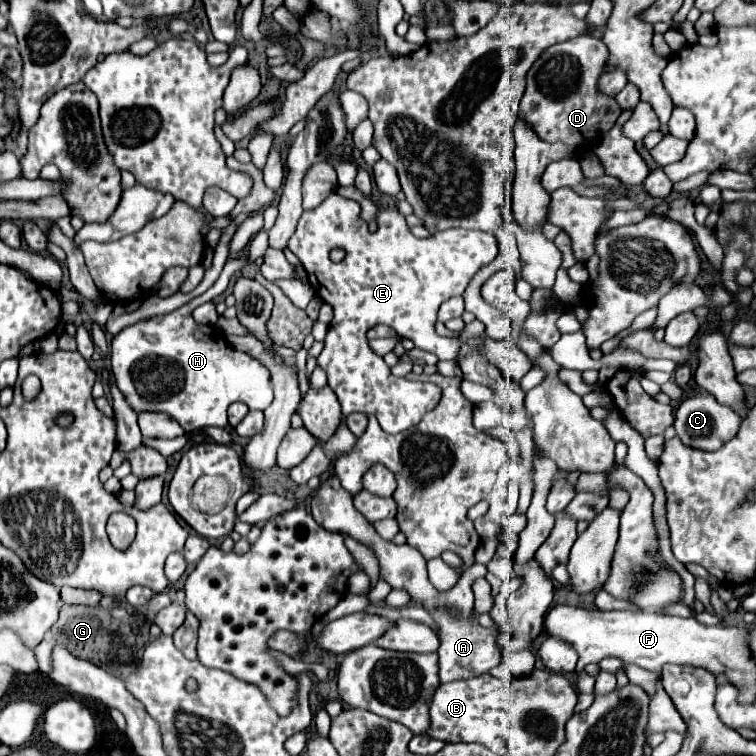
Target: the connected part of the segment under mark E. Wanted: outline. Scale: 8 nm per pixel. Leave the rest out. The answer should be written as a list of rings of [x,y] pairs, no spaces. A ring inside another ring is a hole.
[[[331,193],[319,207],[305,211],[301,215],[299,225],[293,237],[289,239],[287,247],[299,257],[301,265],[305,267],[309,275],[309,285],[313,287],[315,295],[319,295],[325,303],[333,307],[335,317],[329,325],[329,331],[325,337],[325,349],[317,357],[317,363],[327,373],[327,383],[335,391],[341,403],[343,415],[349,415],[353,411],[373,413],[381,429],[385,433],[395,435],[417,425],[417,421],[421,421],[421,417],[429,413],[429,409],[437,407],[437,401],[441,401],[441,389],[433,383],[407,381],[401,377],[393,377],[383,357],[375,355],[369,349],[369,343],[365,337],[367,329],[371,329],[377,323],[383,323],[395,329],[399,335],[413,339],[417,347],[437,355],[437,359],[441,361],[457,359],[459,347],[461,347],[459,341],[451,337],[441,337],[435,331],[439,305],[447,301],[449,297],[463,295],[463,291],[467,289],[475,273],[497,257],[499,245],[497,245],[495,233],[483,233],[475,229],[447,229],[447,231],[433,233],[427,239],[417,239],[411,235],[405,223],[405,217],[399,211],[391,211],[391,209],[381,211],[377,215],[377,229],[369,231],[367,223],[359,217],[359,213],[361,213],[361,205],[357,201],[345,199],[339,193]],[[333,249],[343,249],[345,259],[339,263],[333,263],[329,257]]]

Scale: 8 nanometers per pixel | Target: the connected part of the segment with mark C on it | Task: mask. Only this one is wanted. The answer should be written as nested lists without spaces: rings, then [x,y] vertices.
[[[699,393],[691,399],[681,401],[681,405],[675,411],[675,429],[677,429],[677,435],[681,437],[681,441],[685,445],[691,445],[691,447],[703,449],[703,451],[721,449],[721,445],[725,445],[725,441],[731,441],[737,435],[741,421],[743,421],[741,413],[737,413],[729,405],[721,405],[711,393]]]

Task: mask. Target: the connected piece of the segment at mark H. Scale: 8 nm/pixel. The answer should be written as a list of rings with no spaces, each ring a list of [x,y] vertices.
[[[229,259],[219,275],[219,279],[215,281],[215,285],[211,289],[207,289],[203,295],[191,299],[189,303],[185,303],[183,307],[165,313],[165,315],[157,315],[151,317],[147,321],[139,321],[131,327],[125,327],[117,337],[113,337],[111,341],[111,373],[115,377],[115,385],[117,389],[121,389],[121,393],[125,393],[125,399],[129,401],[129,407],[135,413],[143,413],[143,411],[163,411],[169,413],[187,433],[191,431],[199,431],[203,427],[226,427],[225,413],[231,403],[241,401],[245,403],[251,411],[263,411],[269,407],[269,403],[273,401],[273,387],[271,387],[271,377],[269,371],[253,357],[249,357],[247,353],[235,351],[231,345],[227,345],[223,341],[223,333],[219,327],[215,325],[199,325],[191,313],[195,307],[199,307],[205,301],[215,299],[219,293],[223,293],[229,285],[231,275],[235,275],[237,271],[241,271],[243,267],[243,259]]]

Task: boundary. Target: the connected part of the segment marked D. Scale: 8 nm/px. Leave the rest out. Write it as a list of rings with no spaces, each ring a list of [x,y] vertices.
[[[583,35],[549,47],[527,73],[527,89],[519,105],[521,121],[529,121],[537,137],[547,143],[567,143],[587,151],[593,149],[583,145],[597,143],[597,139],[609,133],[623,111],[615,97],[599,91],[599,77],[605,71],[607,59],[609,51],[595,35]]]

